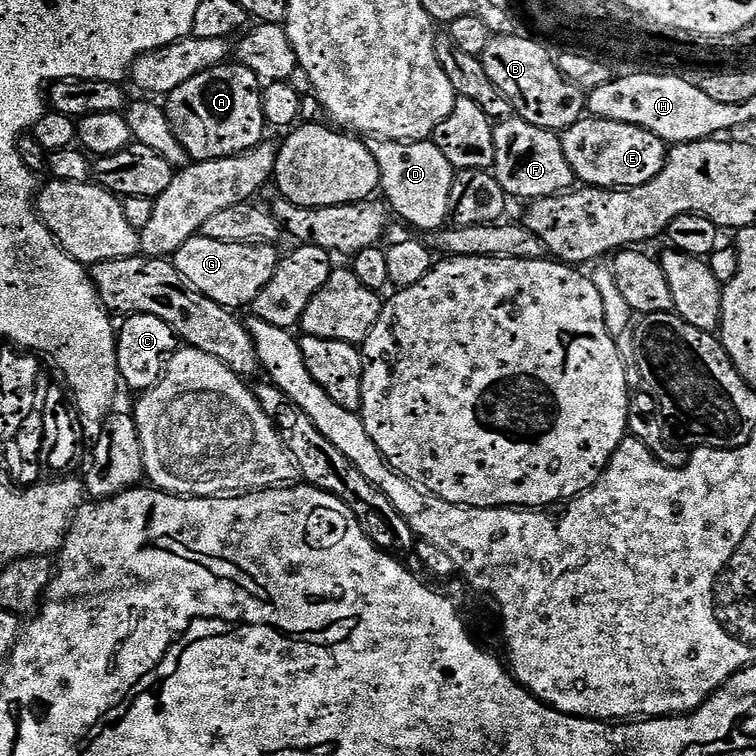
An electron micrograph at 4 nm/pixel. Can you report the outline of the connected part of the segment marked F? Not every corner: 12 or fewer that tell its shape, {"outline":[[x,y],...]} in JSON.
{"outline":[[494,127],[494,175],[524,202],[577,183],[557,133]]}

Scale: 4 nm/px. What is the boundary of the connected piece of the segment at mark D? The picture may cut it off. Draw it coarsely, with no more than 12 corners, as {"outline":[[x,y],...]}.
{"outline":[[431,139],[371,141],[379,191],[420,232],[450,220],[457,178]]}

